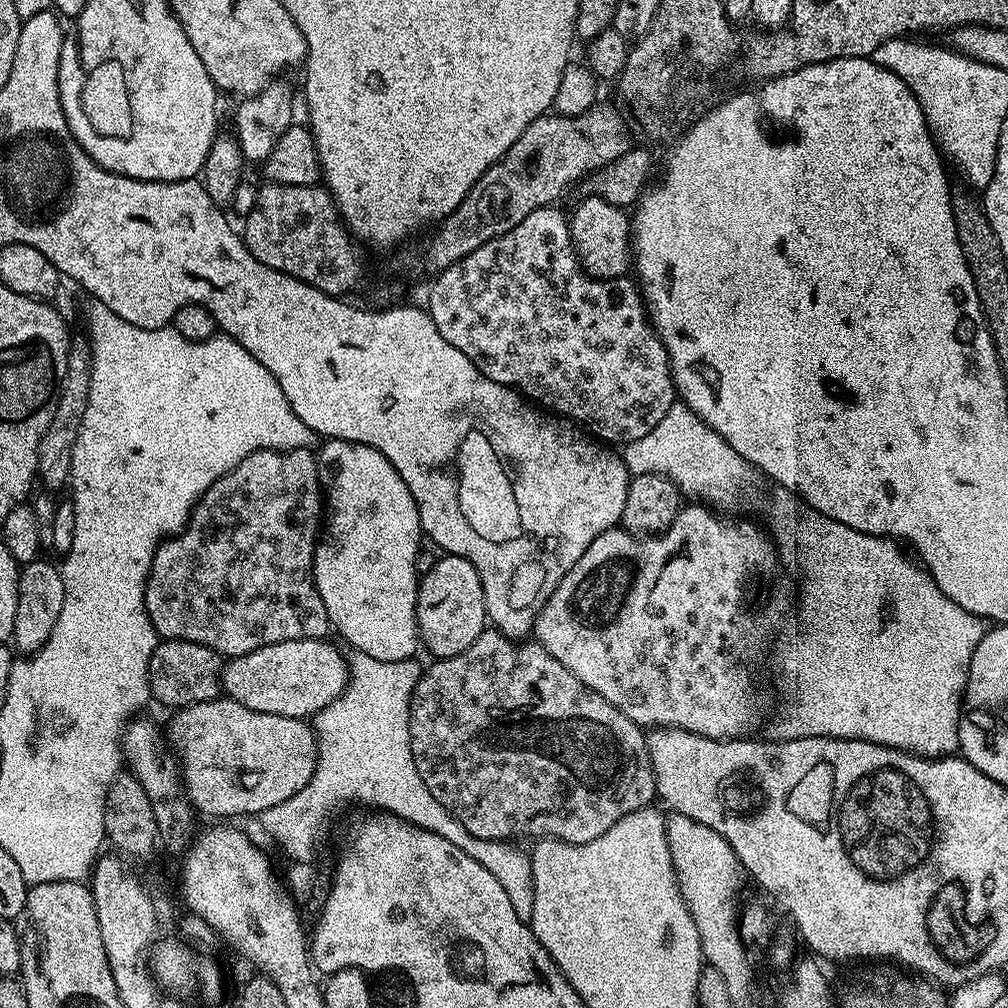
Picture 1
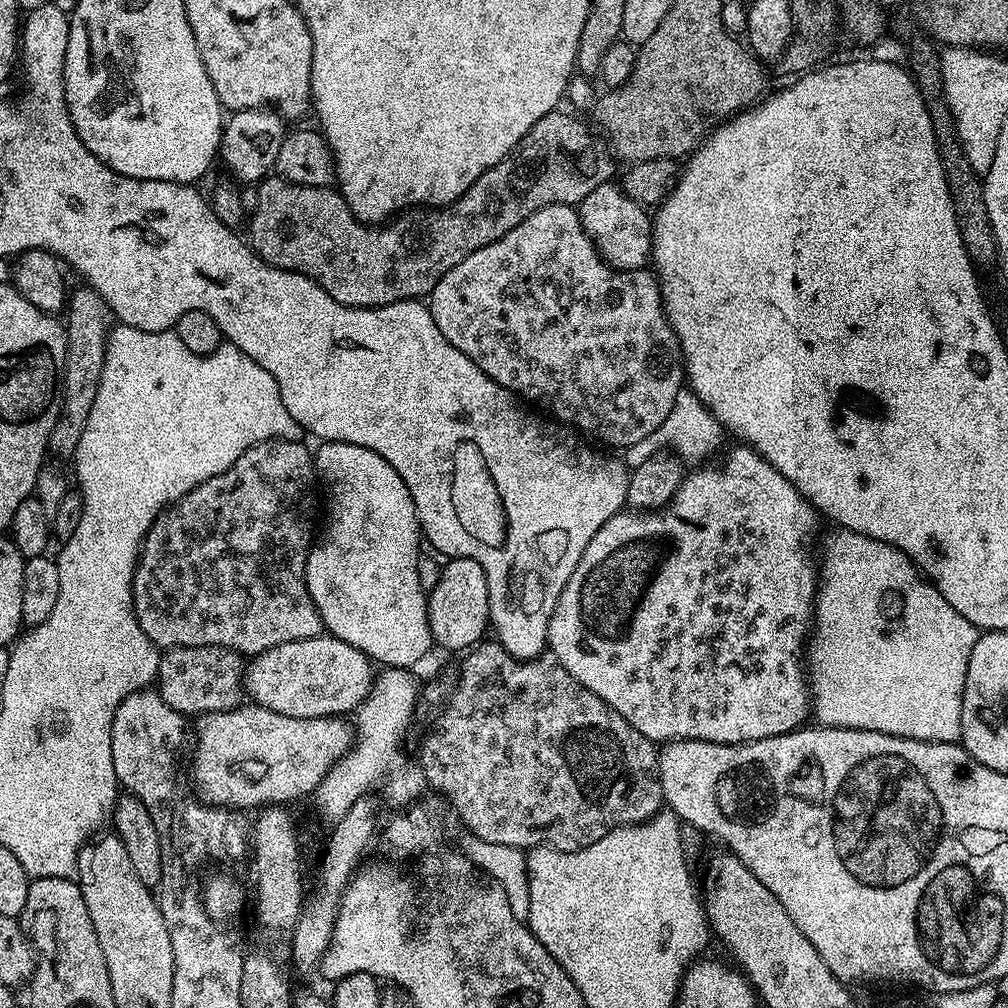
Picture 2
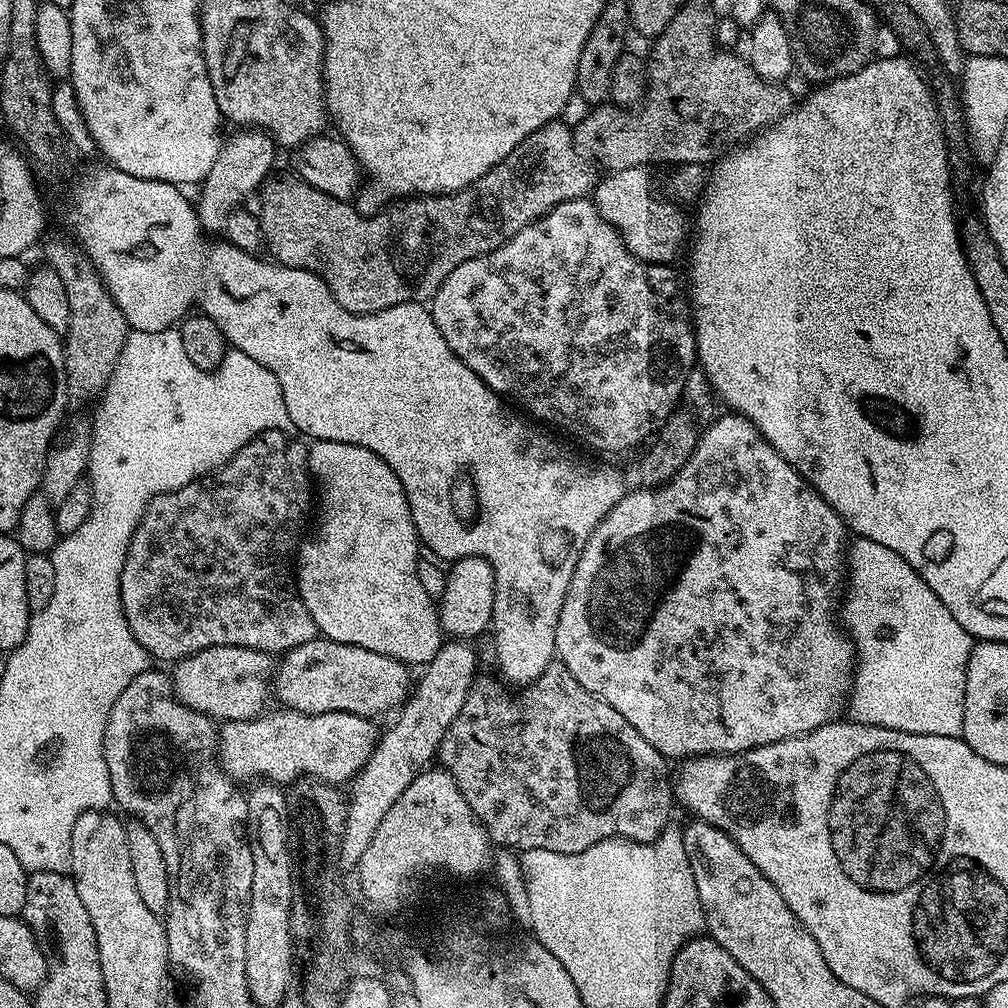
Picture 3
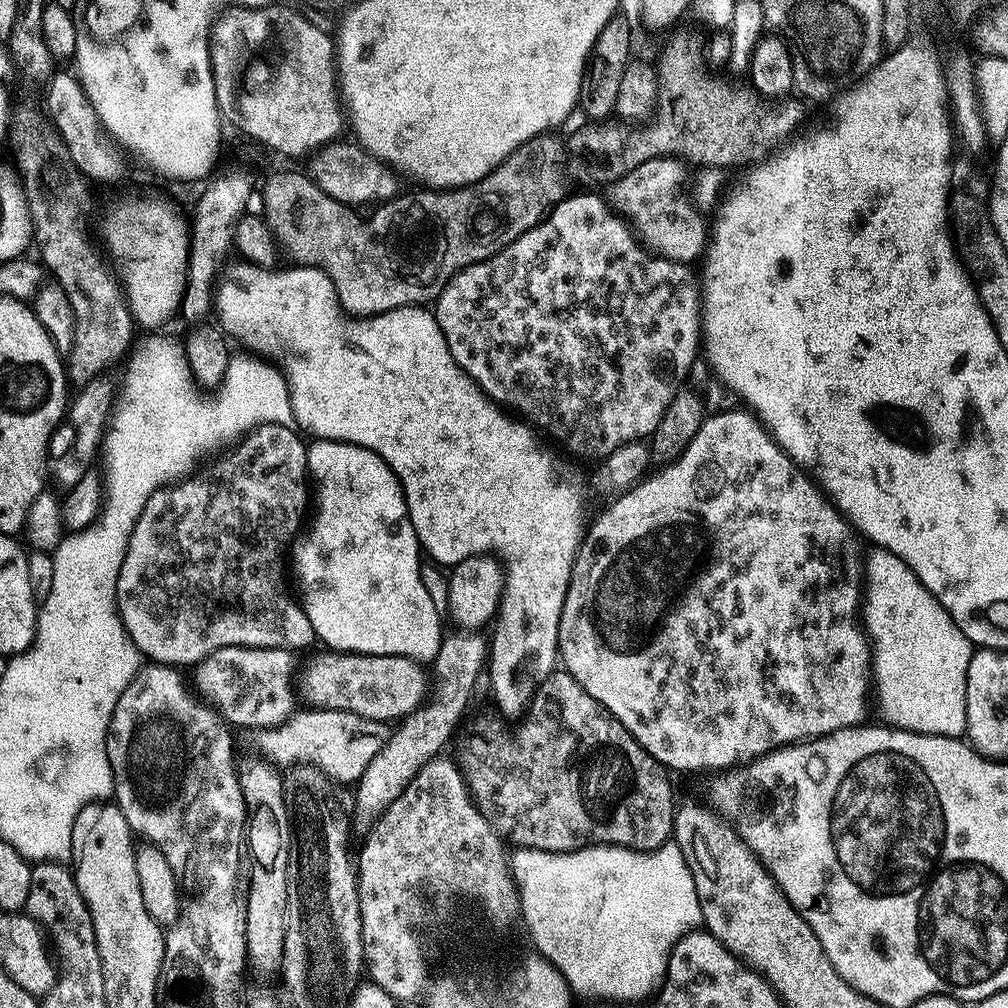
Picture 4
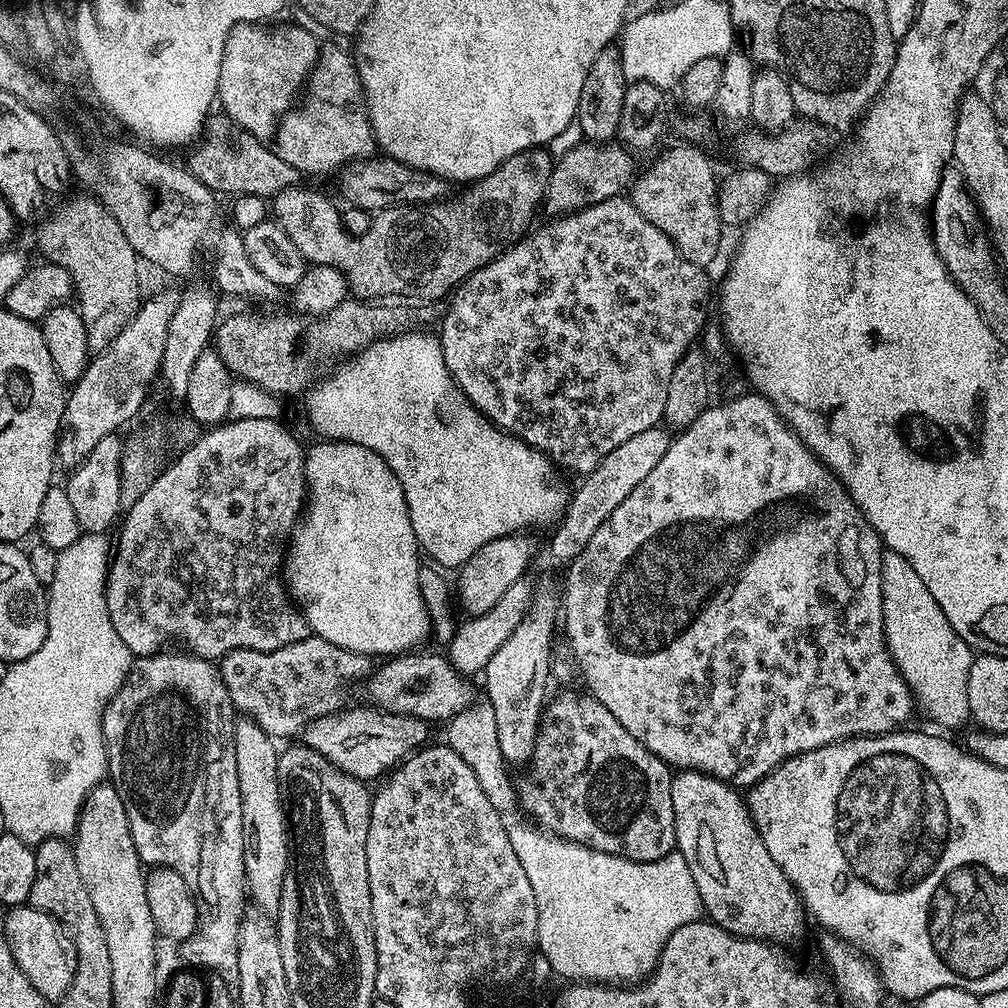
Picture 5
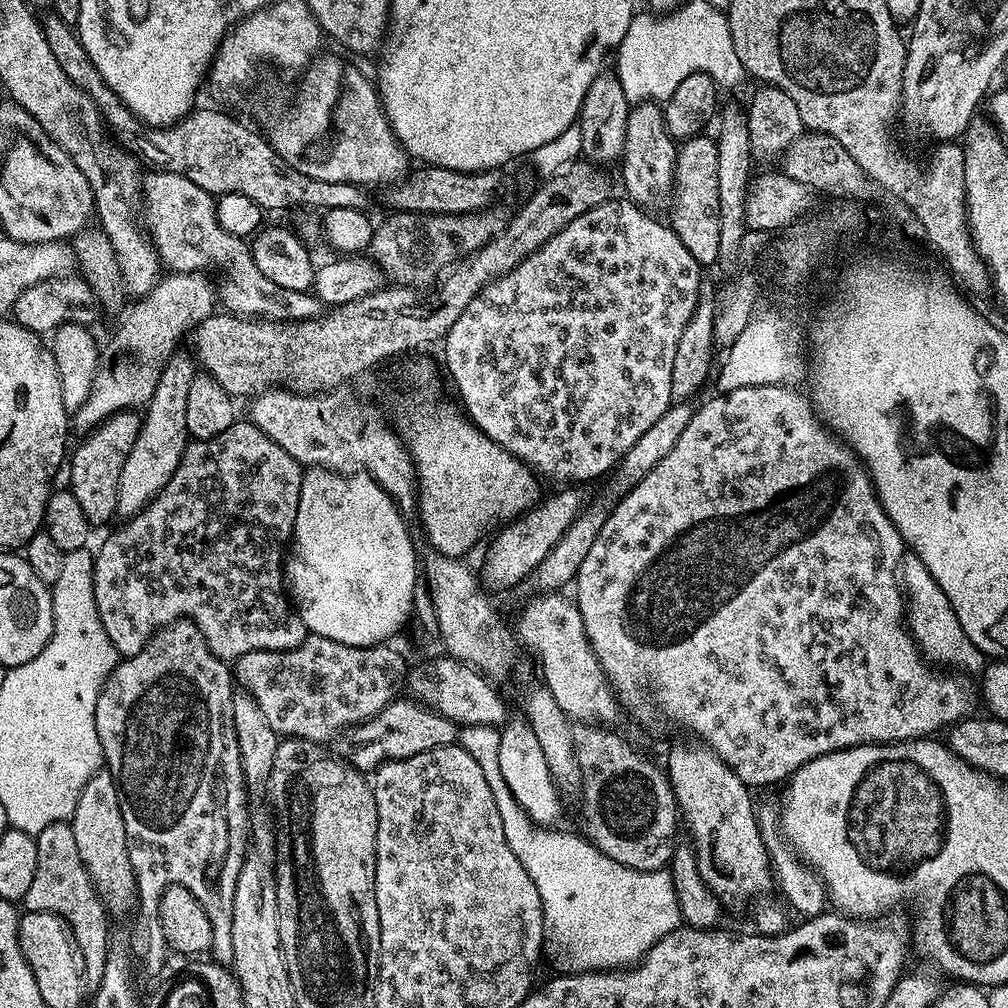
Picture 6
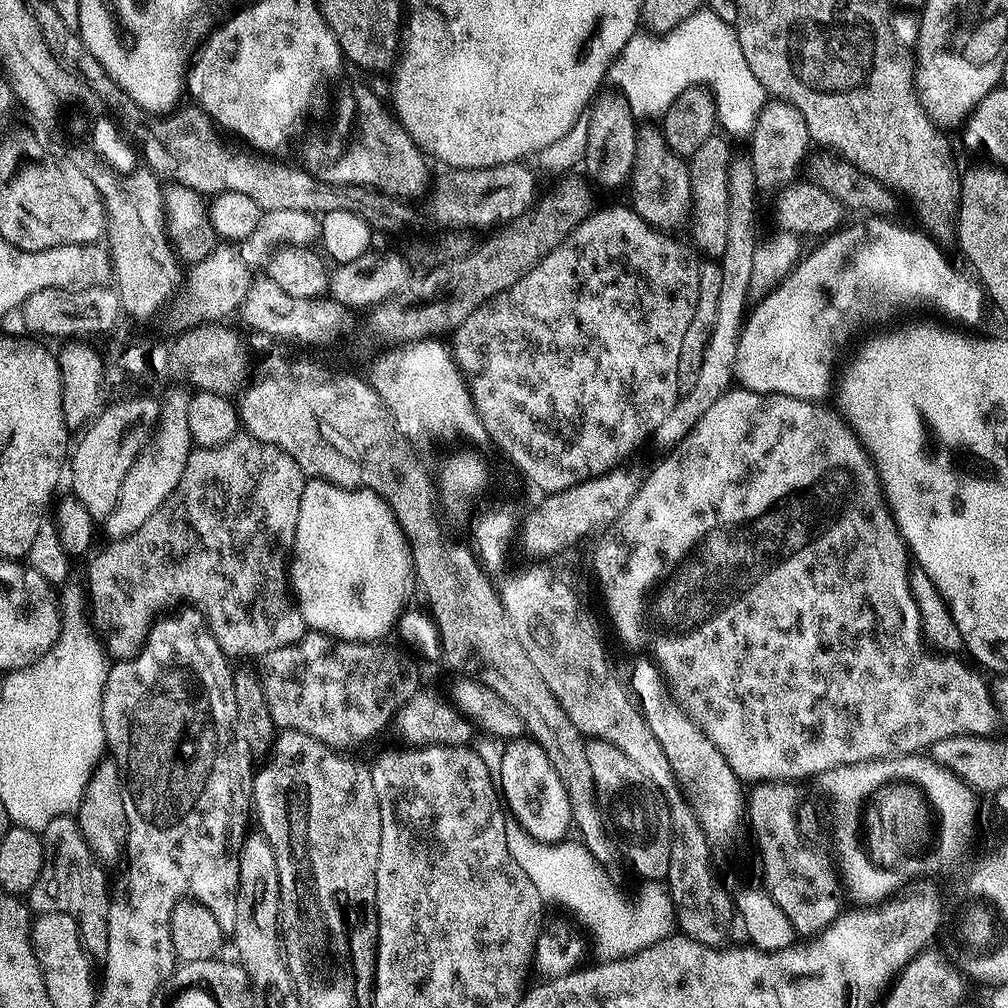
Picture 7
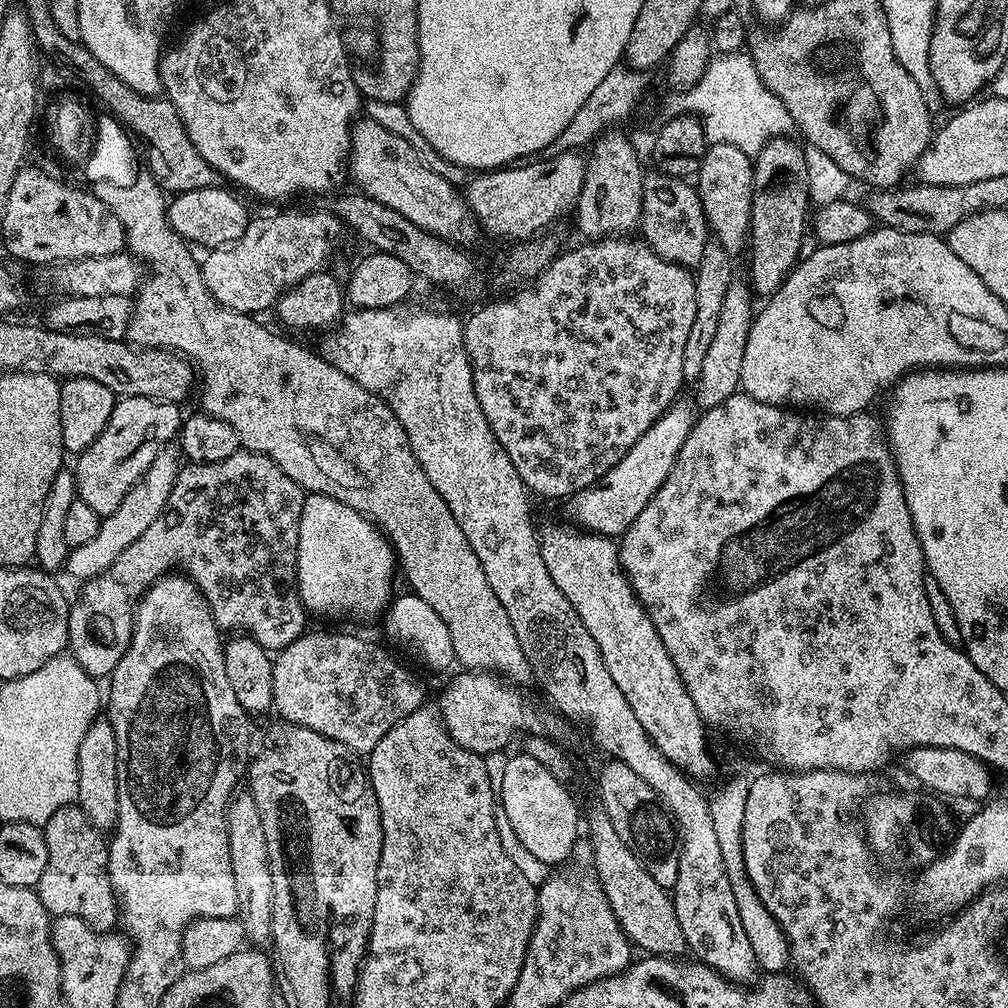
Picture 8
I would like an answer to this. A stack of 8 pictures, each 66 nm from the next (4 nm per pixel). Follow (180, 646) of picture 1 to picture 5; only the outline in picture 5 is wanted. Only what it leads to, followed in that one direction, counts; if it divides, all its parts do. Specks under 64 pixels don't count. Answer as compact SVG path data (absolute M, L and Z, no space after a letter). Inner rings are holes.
M311 634L306 639L298 641L292 645L282 647L280 649L274 649L274 651L254 651L253 649L236 649L232 650L227 655L221 657L218 671L221 678L223 678L223 684L226 686L228 697L232 702L233 709L241 715L249 716L252 720L258 722L259 726L262 727L268 736L275 740L282 740L288 736L296 737L301 735L303 731L316 721L320 717L328 716L330 713L341 711L346 704L346 688L354 681L363 677L365 679L372 670L371 659L358 652L352 652L346 650L344 647L335 646L332 642L326 641L322 637Z

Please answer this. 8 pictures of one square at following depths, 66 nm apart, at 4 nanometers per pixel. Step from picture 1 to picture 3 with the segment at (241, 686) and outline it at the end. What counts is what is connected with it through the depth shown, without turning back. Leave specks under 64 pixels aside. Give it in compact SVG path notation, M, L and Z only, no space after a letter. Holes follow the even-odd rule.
M321 636L288 651L281 660L276 670L276 696L278 692L283 707L300 713L348 712L377 718L376 716L392 709L399 709L412 689L412 677L409 674L411 671L400 660L366 650L365 647L334 643Z

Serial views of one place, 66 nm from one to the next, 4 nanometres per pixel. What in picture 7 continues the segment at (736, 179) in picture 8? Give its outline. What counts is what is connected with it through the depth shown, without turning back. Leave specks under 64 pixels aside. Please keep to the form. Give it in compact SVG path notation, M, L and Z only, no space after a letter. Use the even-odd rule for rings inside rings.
M713 134L706 138L705 144L690 157L688 164L692 183L690 229L692 228L692 236L696 239L697 246L704 248L703 255L708 258L719 258L726 250L726 238L730 227L728 178L734 153L728 149L727 142L729 143L723 135Z

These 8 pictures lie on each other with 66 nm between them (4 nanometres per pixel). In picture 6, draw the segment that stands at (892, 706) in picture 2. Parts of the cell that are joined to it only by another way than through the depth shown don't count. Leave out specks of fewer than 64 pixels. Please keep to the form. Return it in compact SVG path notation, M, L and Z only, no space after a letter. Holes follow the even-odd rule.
M908 550L900 557L898 580L906 601L906 627L911 639L916 641L921 657L933 665L949 664L952 667L949 669L961 673L979 673L986 664L984 653L972 645L970 638L966 638L946 594L942 594L938 582L934 582L930 570L926 570L922 558L918 558L915 552Z

